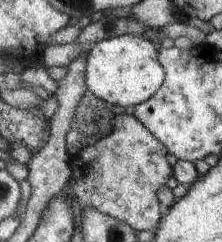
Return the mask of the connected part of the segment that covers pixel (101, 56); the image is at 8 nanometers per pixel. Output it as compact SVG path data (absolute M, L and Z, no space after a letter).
M135 34L95 42L88 49L85 79L87 88L100 100L112 106L136 106L156 94L165 79L165 70L159 63L159 50L146 38Z

